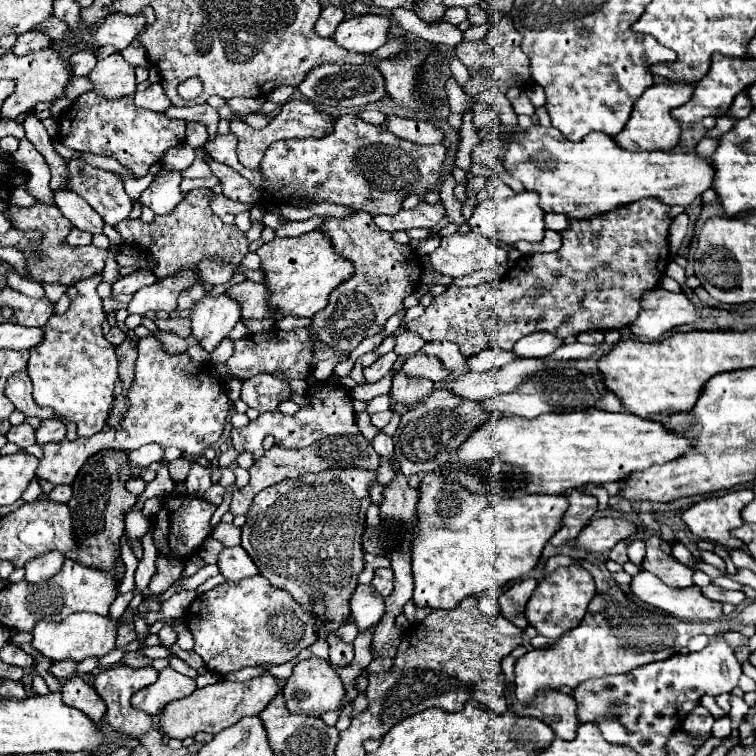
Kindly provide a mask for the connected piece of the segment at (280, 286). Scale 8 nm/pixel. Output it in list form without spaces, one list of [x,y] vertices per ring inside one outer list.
[[[317,230],[299,238],[275,238],[263,244],[257,256],[261,258],[261,270],[265,274],[265,288],[269,290],[267,306],[277,316],[309,318],[317,314],[325,308],[329,292],[353,272],[351,262],[341,260],[341,256],[333,252],[329,240]]]

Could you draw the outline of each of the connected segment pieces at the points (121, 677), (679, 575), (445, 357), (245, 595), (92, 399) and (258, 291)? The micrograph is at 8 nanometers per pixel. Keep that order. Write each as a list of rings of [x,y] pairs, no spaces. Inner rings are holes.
[[[117,666],[117,668],[109,668],[103,670],[101,674],[95,676],[95,690],[99,692],[99,696],[105,700],[107,704],[107,716],[105,720],[113,726],[113,730],[127,734],[131,738],[141,740],[151,728],[153,728],[153,716],[147,716],[143,712],[137,712],[135,708],[131,708],[131,696],[139,690],[145,688],[149,684],[153,684],[157,680],[159,672],[153,666],[147,668],[129,668],[129,666]]]
[[[651,536],[647,540],[647,554],[643,558],[643,570],[653,572],[667,586],[673,586],[673,588],[693,586],[693,570],[677,562],[673,556],[669,556],[661,548],[661,544],[665,544],[661,536]]]
[[[427,342],[421,348],[421,354],[439,358],[443,362],[443,366],[453,374],[463,374],[469,370],[467,358],[461,354],[459,346],[453,342]]]
[[[251,576],[249,580],[231,582],[197,596],[187,610],[187,626],[195,640],[195,652],[215,674],[227,674],[245,666],[263,662],[291,662],[303,648],[311,646],[315,636],[315,620],[287,592],[271,588],[267,580]]]
[[[99,276],[79,282],[75,288],[79,296],[61,316],[51,316],[43,328],[43,340],[33,346],[27,374],[33,382],[33,400],[39,406],[49,406],[57,416],[77,426],[77,436],[91,436],[103,430],[113,408],[113,390],[119,378],[115,346],[105,340],[101,322],[105,320],[101,298],[97,296]]]
[[[243,280],[239,284],[233,284],[225,292],[233,300],[241,304],[241,316],[243,318],[267,318],[271,312],[263,308],[263,296],[267,296],[267,290],[263,284],[257,284],[253,280]]]

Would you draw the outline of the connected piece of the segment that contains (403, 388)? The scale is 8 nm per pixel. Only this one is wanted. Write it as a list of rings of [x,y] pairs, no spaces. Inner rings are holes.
[[[397,372],[393,376],[393,386],[391,386],[389,394],[397,404],[401,404],[405,408],[413,408],[431,392],[433,392],[431,380],[415,380],[415,378],[409,378],[409,376],[403,376],[401,372]]]

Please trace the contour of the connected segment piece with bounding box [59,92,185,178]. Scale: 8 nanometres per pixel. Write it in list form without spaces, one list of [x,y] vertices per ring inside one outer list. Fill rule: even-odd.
[[[85,92],[73,102],[73,106],[61,118],[59,134],[61,134],[61,142],[67,148],[91,152],[91,154],[101,154],[101,156],[111,156],[121,166],[129,168],[135,178],[143,178],[147,174],[149,166],[159,162],[167,148],[179,146],[185,142],[185,120],[171,120],[165,114],[143,110],[133,104],[131,96],[125,96],[123,100],[99,100],[99,96],[95,96],[95,92]]]

